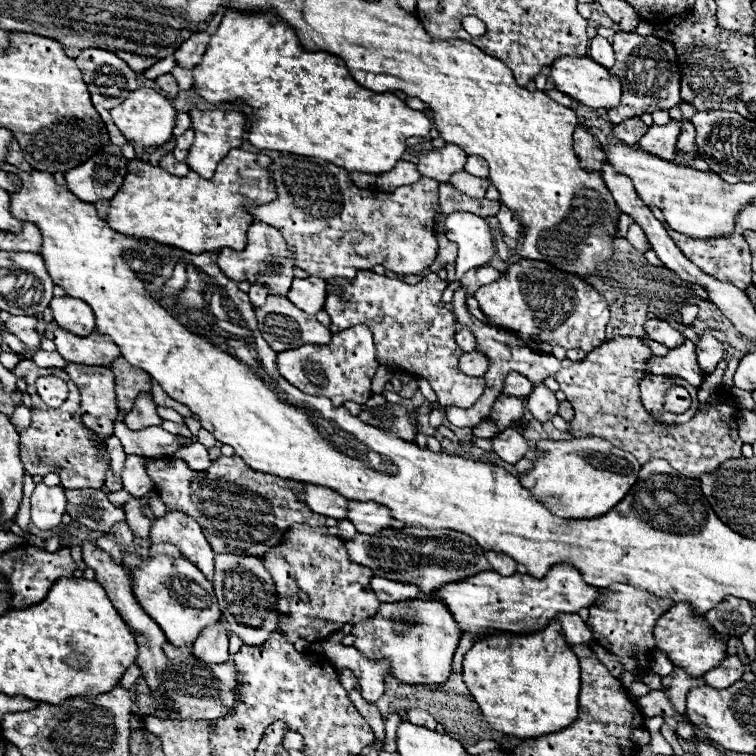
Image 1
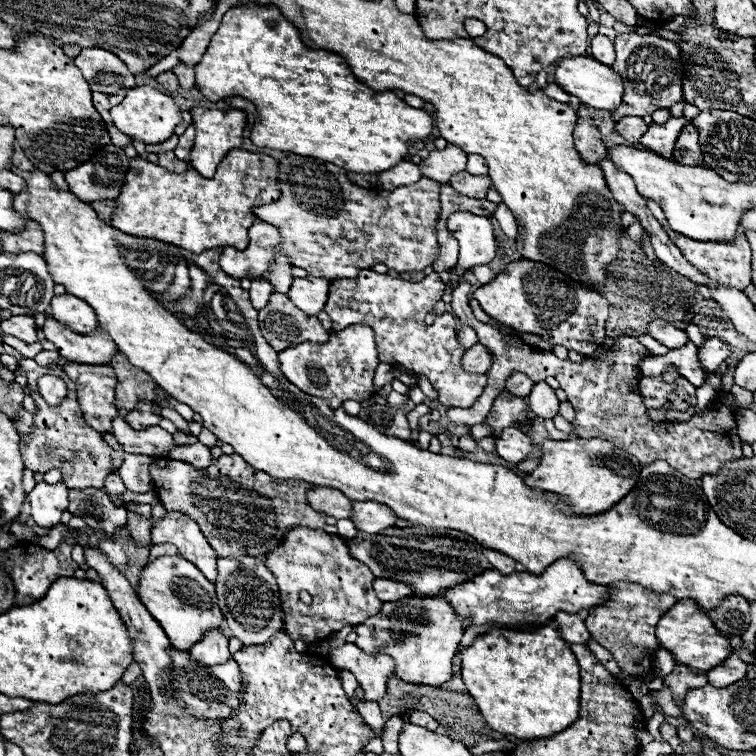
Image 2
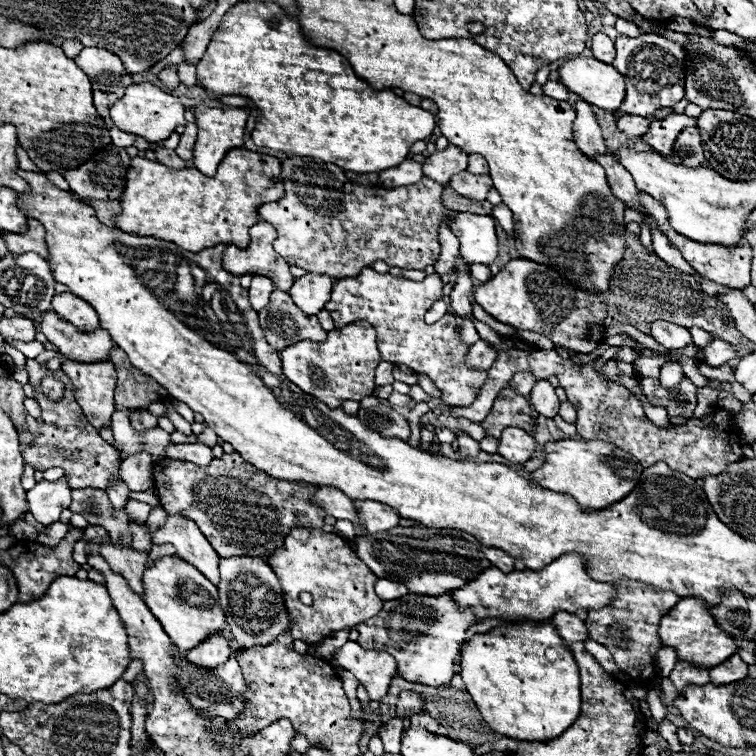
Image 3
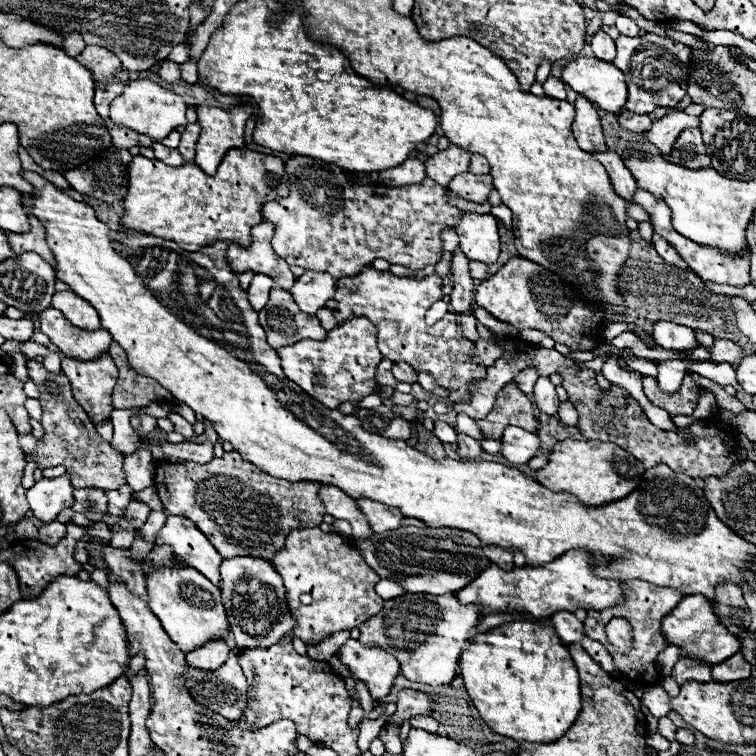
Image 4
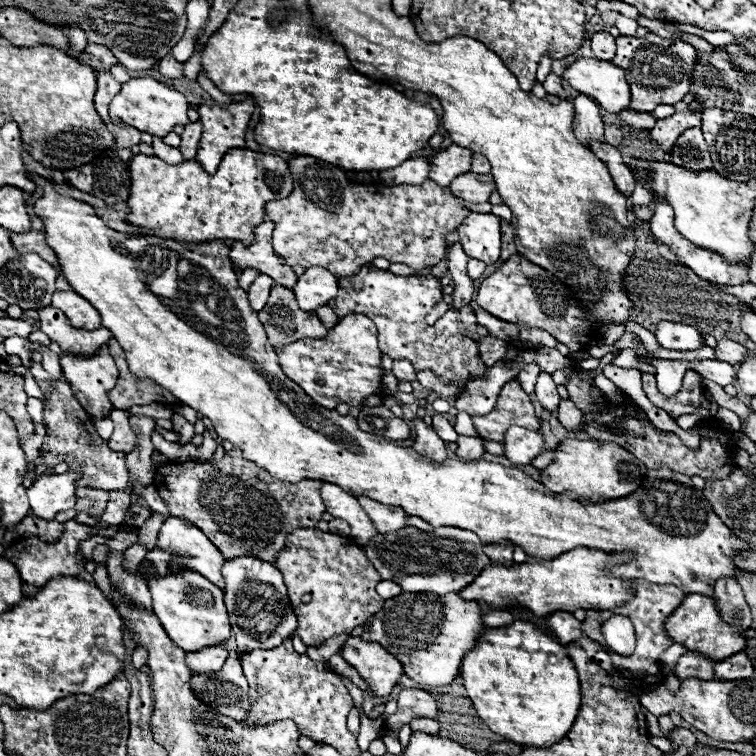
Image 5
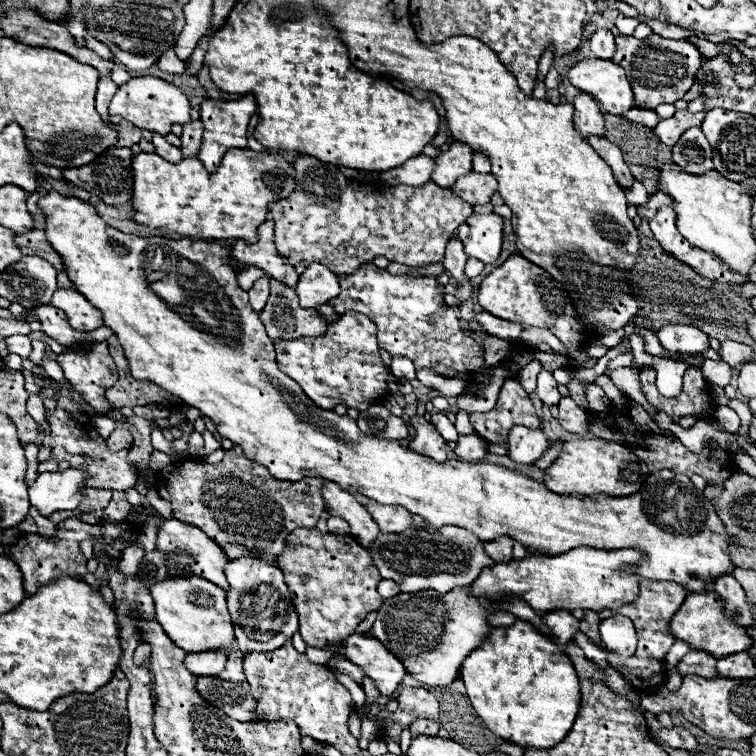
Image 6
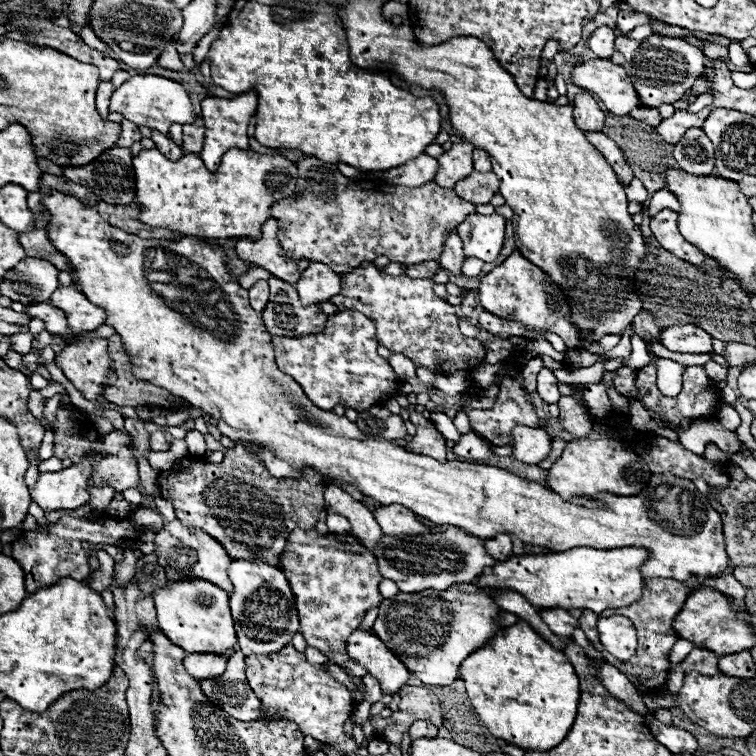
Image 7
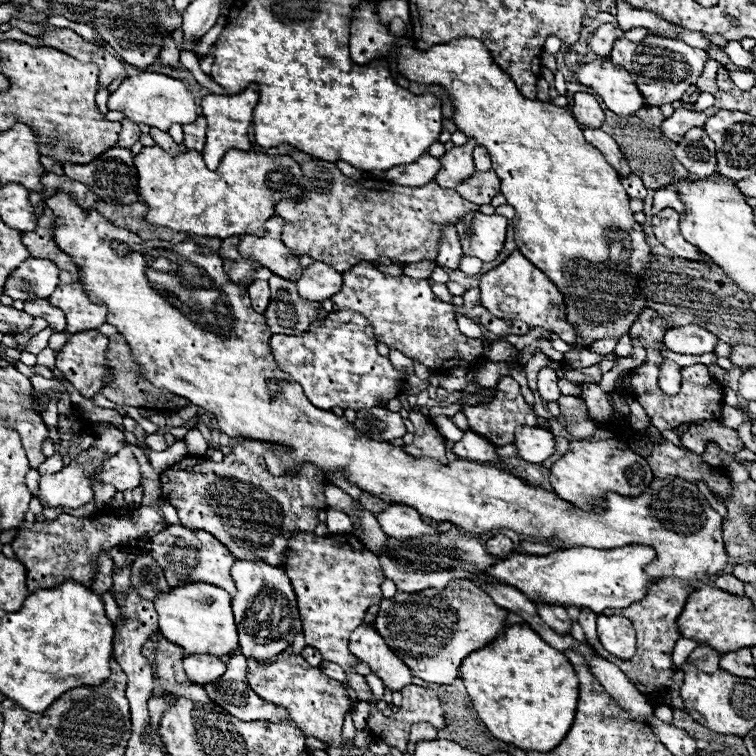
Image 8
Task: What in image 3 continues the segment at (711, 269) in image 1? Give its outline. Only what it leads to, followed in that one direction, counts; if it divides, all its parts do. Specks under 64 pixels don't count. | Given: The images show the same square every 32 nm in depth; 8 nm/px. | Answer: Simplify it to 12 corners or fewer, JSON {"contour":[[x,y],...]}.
{"contour":[[640,194],[660,230],[706,280],[742,290],[752,251],[694,242],[668,224],[666,210]]}

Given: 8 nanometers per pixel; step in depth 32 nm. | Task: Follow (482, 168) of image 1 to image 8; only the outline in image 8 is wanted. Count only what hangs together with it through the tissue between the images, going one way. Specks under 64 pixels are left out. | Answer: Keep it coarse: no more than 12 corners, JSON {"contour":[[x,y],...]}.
{"contour":[[480,146],[474,148],[478,172],[490,170],[490,156]]}

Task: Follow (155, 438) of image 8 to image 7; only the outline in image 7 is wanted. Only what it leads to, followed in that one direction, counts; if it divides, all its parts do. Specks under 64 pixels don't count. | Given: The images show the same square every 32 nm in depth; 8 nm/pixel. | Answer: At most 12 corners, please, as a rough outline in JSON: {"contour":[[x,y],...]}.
{"contour":[[162,430],[150,434],[150,448],[160,452],[170,450]]}

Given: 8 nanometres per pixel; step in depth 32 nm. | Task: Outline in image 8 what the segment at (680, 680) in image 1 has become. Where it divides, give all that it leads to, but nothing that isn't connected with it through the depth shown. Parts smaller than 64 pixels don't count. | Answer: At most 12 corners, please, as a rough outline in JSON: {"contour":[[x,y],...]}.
{"contour":[[700,646],[688,656],[706,674],[718,670],[720,654],[710,646]]}

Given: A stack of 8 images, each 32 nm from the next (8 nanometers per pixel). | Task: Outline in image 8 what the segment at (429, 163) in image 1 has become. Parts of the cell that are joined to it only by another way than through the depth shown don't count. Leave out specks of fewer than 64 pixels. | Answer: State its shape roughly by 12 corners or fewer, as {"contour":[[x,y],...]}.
{"contour":[[474,142],[440,156],[436,184],[454,188],[474,174]]}

